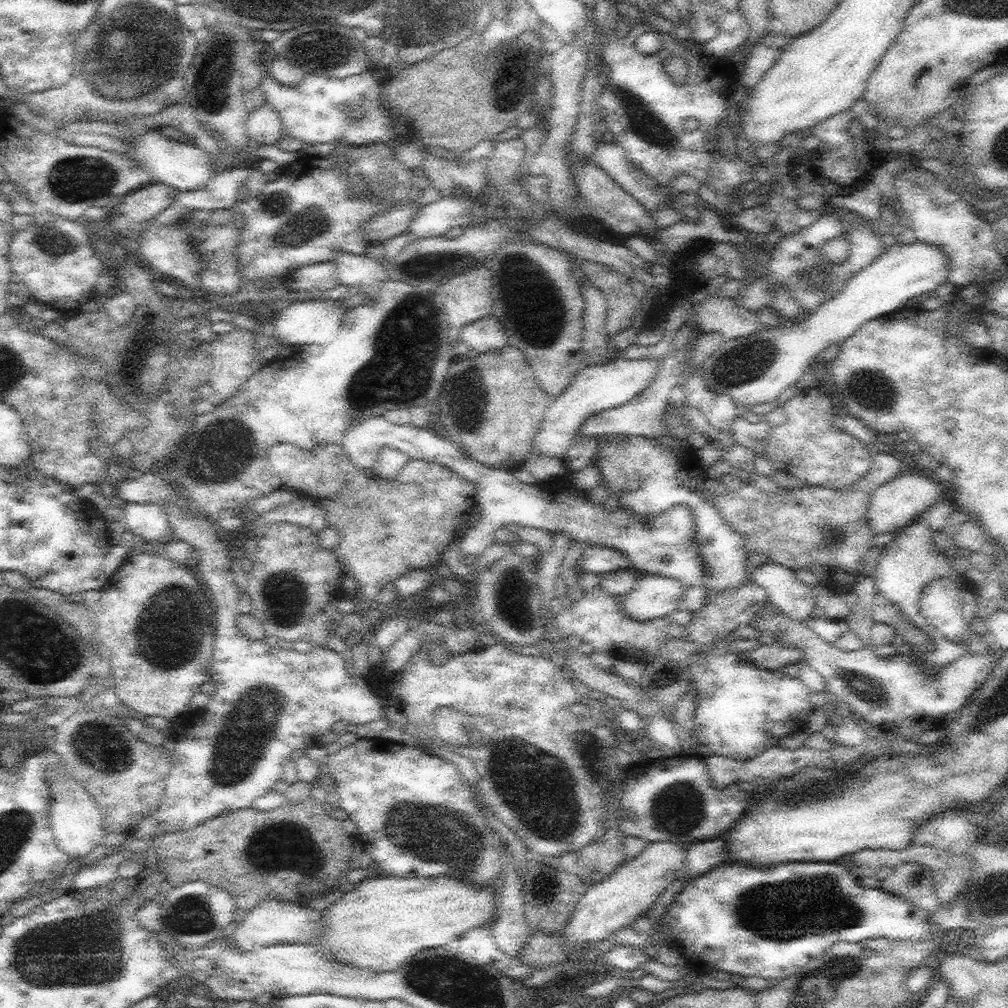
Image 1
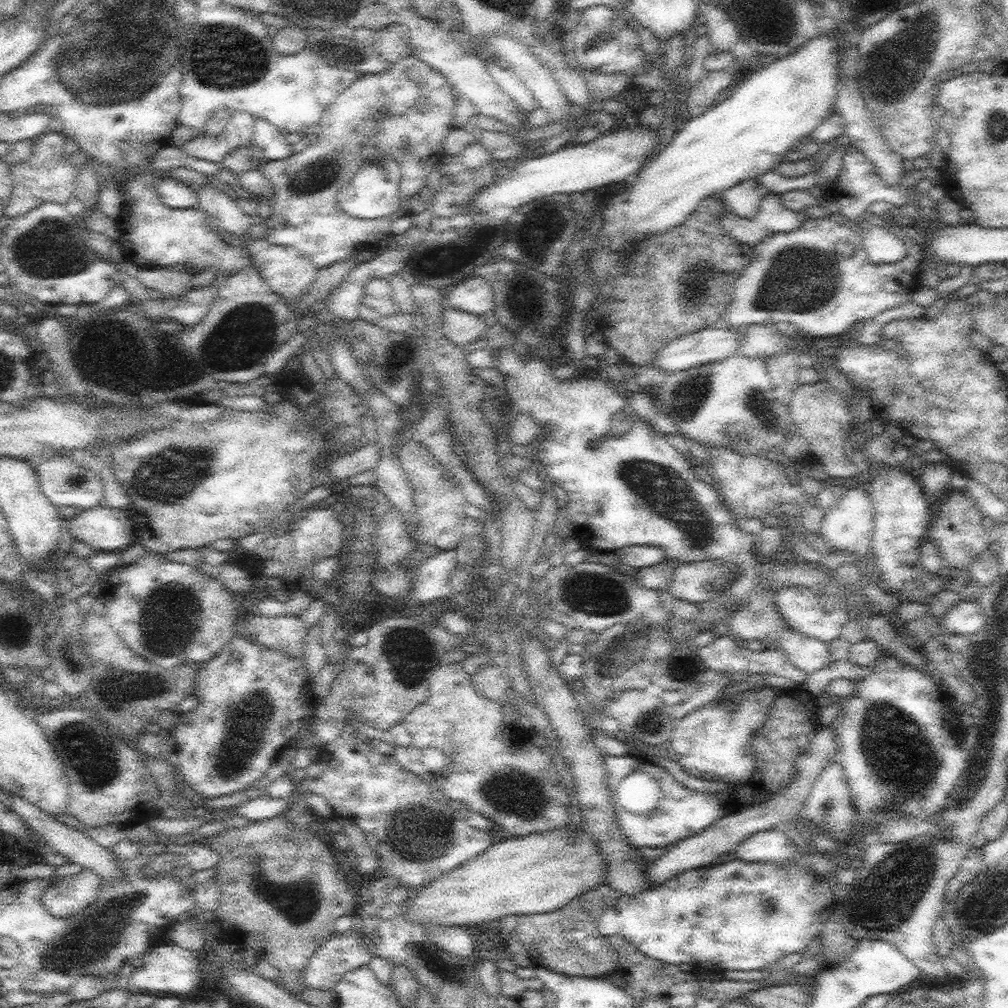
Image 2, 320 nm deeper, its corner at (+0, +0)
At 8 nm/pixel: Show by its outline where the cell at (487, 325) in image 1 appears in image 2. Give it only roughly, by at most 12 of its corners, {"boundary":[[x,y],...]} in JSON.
{"boundary":[[446,304],[442,324],[458,346],[484,338],[489,327],[482,315]]}

